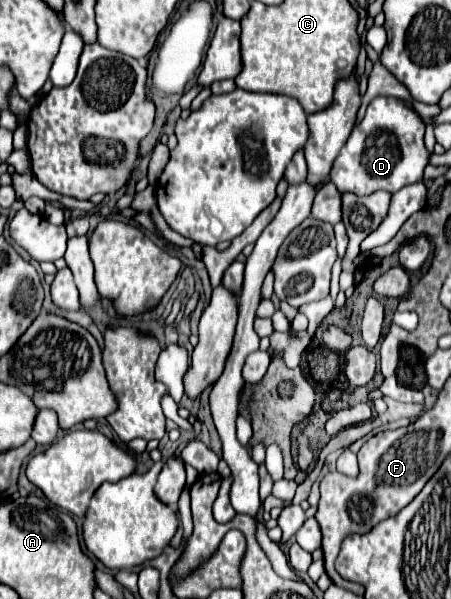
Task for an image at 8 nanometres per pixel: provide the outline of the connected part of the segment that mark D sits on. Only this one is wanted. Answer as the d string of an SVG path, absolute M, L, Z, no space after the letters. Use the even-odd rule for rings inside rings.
M375 96L365 112L365 118L351 130L341 154L333 162L329 180L341 192L367 196L377 190L397 192L403 186L423 180L423 170L429 164L431 152L423 142L425 124L403 100L389 96Z

